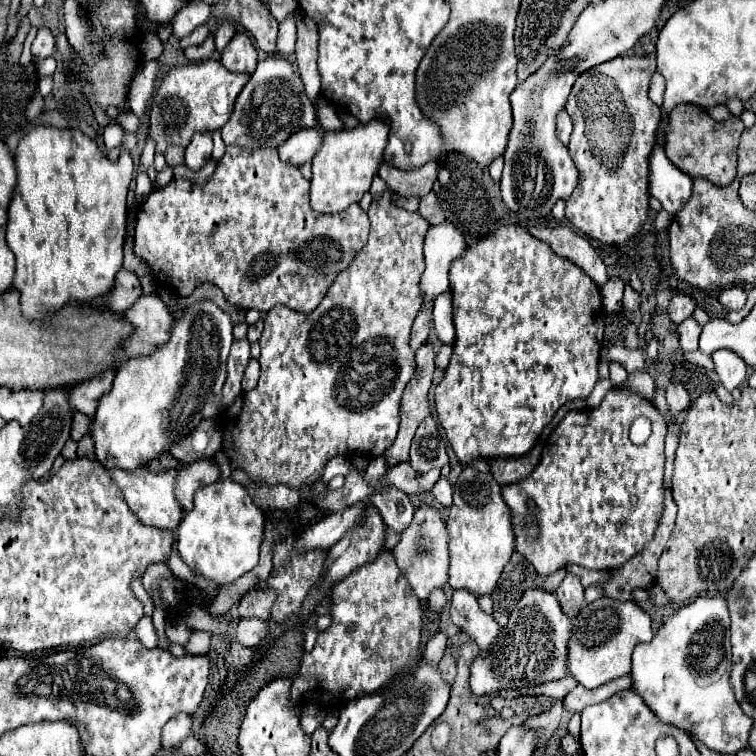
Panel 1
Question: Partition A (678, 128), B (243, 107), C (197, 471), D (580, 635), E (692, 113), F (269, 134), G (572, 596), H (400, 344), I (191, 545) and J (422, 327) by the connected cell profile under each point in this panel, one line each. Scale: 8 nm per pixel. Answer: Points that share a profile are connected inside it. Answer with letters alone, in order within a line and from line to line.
A E
B F
C
D
G
H
I
J

